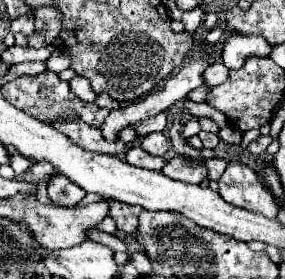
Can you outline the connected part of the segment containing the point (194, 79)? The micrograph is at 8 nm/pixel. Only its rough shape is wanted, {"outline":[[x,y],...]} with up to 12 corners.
{"outline":[[217,51],[189,59],[157,91],[111,111],[101,125],[109,141],[123,127],[167,111],[205,83]]}

